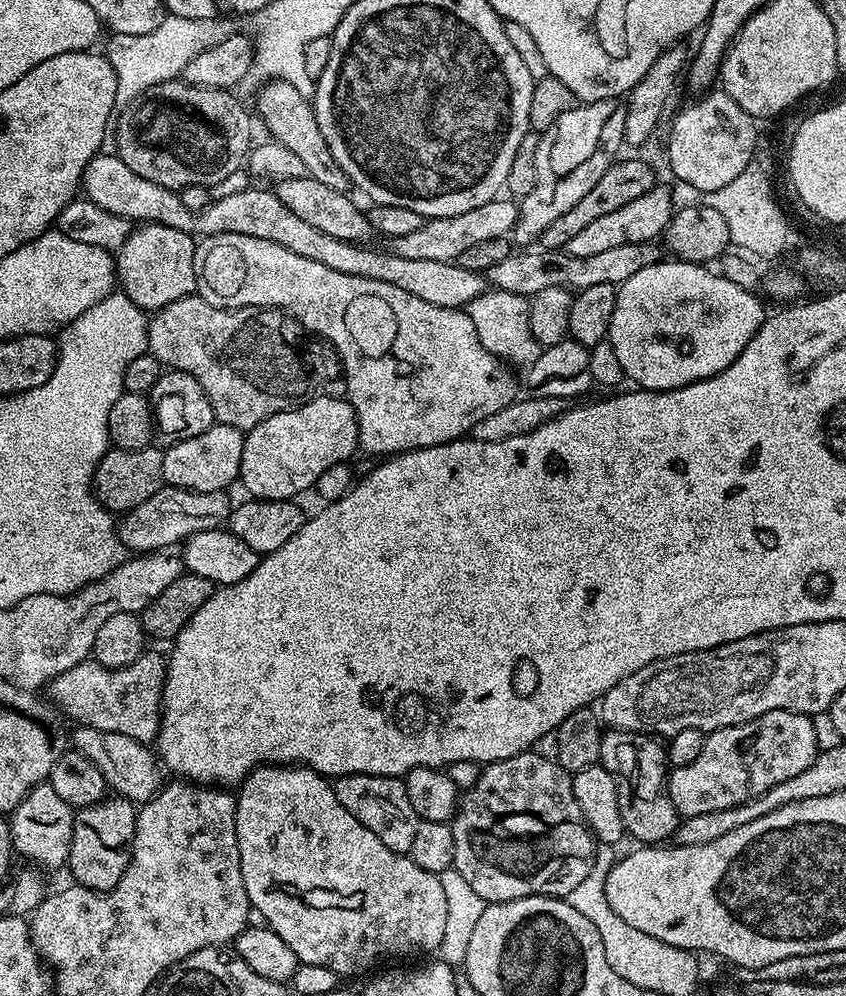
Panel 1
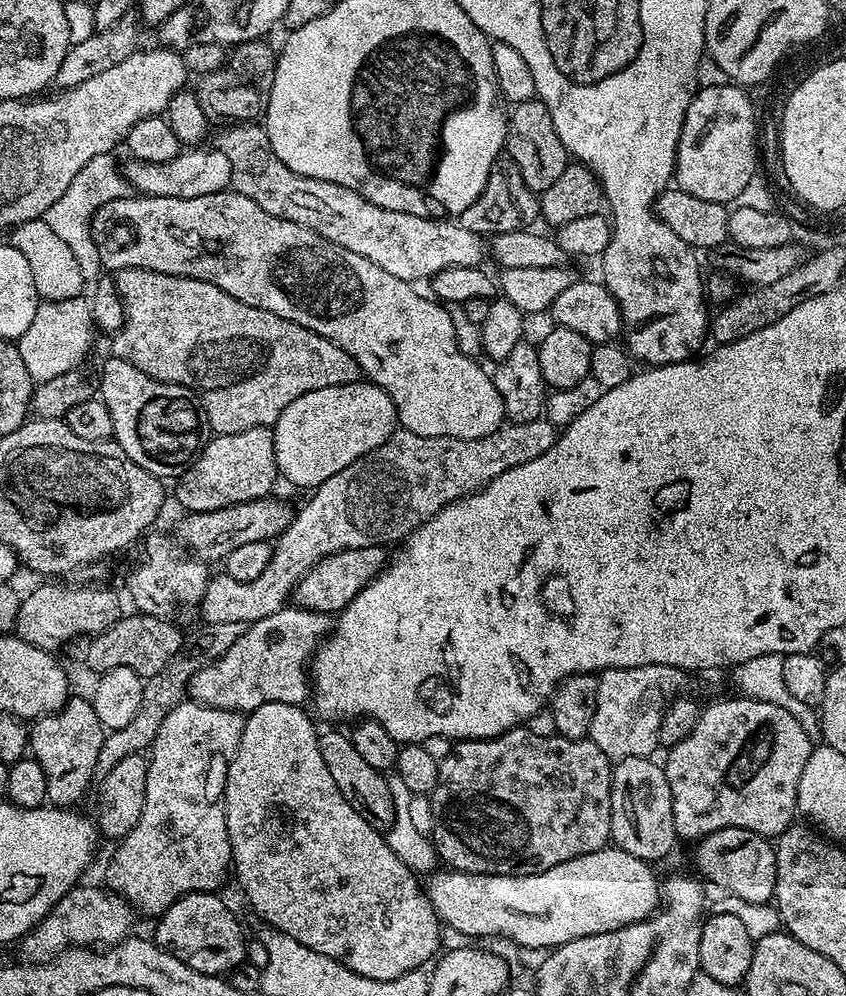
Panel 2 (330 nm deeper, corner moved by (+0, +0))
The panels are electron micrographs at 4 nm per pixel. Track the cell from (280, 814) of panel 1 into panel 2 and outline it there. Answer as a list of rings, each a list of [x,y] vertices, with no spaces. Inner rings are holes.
[[[266,702],[266,706],[258,706],[252,712],[247,713],[242,738],[238,742],[238,750],[228,767],[228,777],[224,787],[224,813],[228,827],[228,841],[232,847],[234,876],[240,879],[240,888],[244,891],[249,906],[264,919],[261,921],[267,927],[274,928],[302,942],[302,946],[310,946],[310,950],[318,950],[318,954],[326,954],[326,958],[334,958],[342,962],[350,970],[354,970],[354,974],[362,974],[362,978],[374,978],[375,980],[402,978],[402,974],[423,969],[424,963],[428,959],[431,961],[441,951],[442,921],[437,916],[432,903],[428,901],[427,891],[422,887],[421,881],[387,844],[385,833],[370,826],[370,822],[366,822],[366,818],[362,818],[362,814],[358,814],[358,810],[354,810],[354,806],[350,806],[350,802],[342,798],[342,790],[338,790],[338,785],[335,784],[334,777],[330,775],[330,770],[326,770],[326,761],[322,758],[320,749],[318,728],[312,725],[313,717],[311,715],[308,717],[303,712],[304,710],[299,704]]]

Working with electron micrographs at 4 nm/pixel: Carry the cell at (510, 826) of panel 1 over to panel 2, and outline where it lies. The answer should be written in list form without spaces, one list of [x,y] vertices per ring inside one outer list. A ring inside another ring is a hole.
[[[527,726],[512,728],[501,736],[487,740],[462,740],[451,745],[452,753],[440,760],[440,773],[436,789],[430,793],[434,826],[432,827],[431,842],[435,845],[436,855],[444,860],[449,869],[458,872],[473,872],[487,876],[529,876],[550,870],[562,862],[570,862],[570,858],[578,858],[582,854],[597,852],[599,848],[609,843],[610,830],[610,794],[612,793],[613,761],[608,759],[591,738],[571,740],[565,736],[542,737],[530,732]]]

